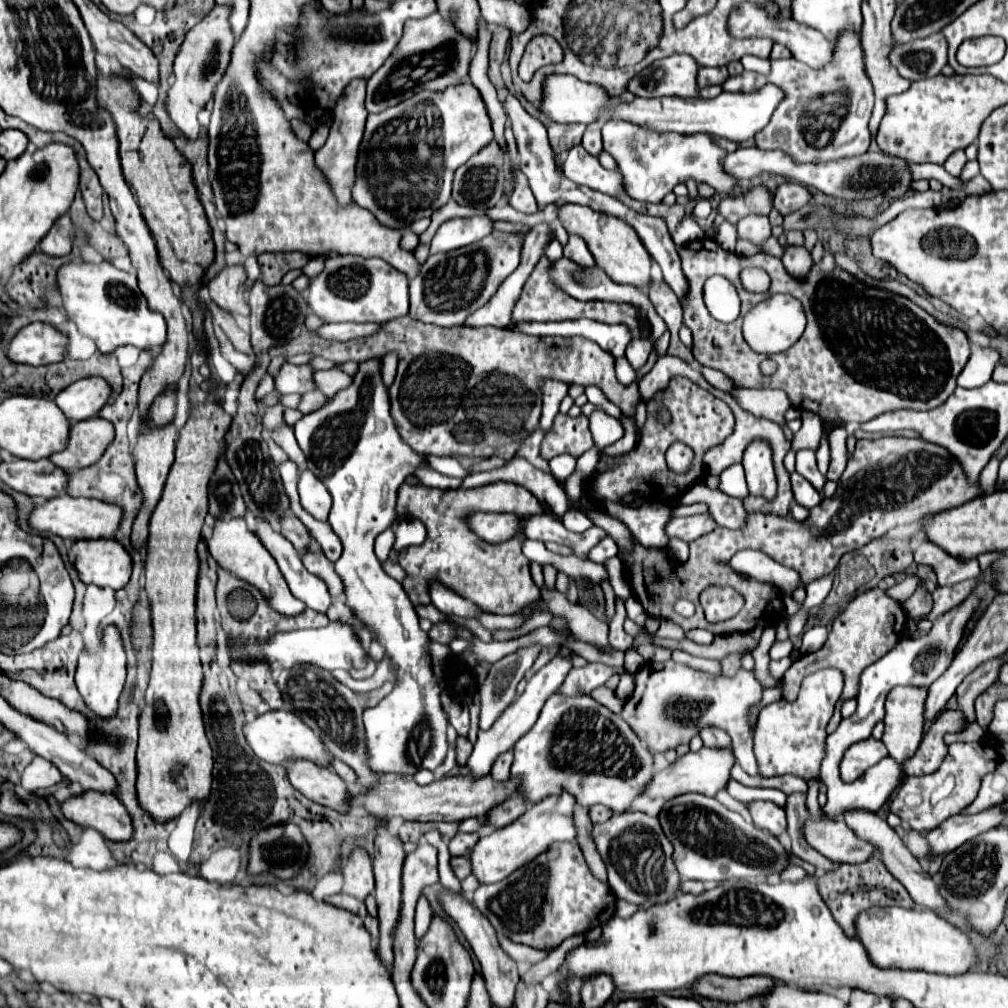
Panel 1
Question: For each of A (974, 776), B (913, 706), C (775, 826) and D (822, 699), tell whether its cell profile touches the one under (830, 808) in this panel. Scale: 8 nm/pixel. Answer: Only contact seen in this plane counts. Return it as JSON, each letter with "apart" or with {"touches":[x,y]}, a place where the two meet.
{"A":{"touches":[898,785]},"B":{"touches":[894,760]},"C":"apart","D":{"touches":[822,757]}}

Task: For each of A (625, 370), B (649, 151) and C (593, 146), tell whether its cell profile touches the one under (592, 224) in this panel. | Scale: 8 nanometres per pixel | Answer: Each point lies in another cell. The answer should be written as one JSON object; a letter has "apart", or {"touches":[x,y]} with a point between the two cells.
{"A":"apart","B":"apart","C":"apart"}

